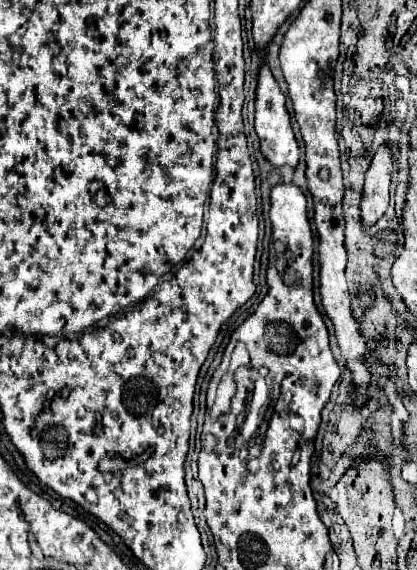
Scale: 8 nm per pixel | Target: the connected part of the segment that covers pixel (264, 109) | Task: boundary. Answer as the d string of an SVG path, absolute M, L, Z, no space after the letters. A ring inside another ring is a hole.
M263 67L257 83L257 99L255 99L255 131L261 141L261 153L271 161L273 167L295 167L299 161L299 145L291 129L291 117L285 107L285 95L273 79L269 67Z

